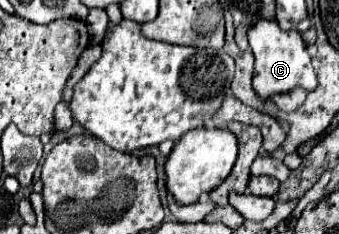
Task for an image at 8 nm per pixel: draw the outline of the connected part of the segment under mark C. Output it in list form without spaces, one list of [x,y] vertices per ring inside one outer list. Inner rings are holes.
[[[258,19],[258,23],[252,25],[252,29],[248,31],[248,39],[256,57],[252,87],[260,99],[268,101],[272,95],[290,93],[294,87],[302,87],[308,93],[316,89],[318,81],[312,67],[312,59],[298,31],[282,31],[276,21]]]

